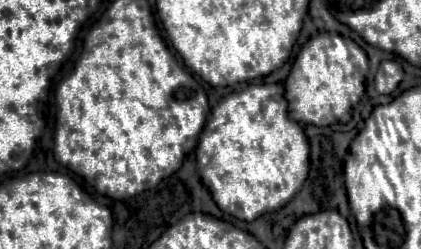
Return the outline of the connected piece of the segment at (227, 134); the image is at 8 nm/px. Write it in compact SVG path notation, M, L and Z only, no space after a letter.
M250 85L242 93L232 93L224 97L210 113L196 147L196 163L202 183L212 193L216 205L240 219L254 221L264 213L282 209L304 185L310 171L310 147L300 123L288 119L288 103L284 101L284 85Z

